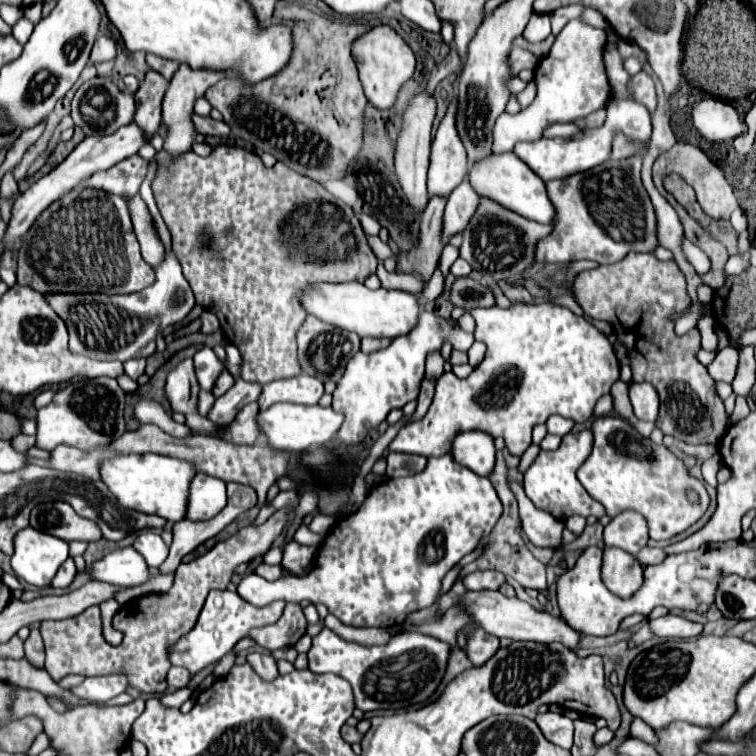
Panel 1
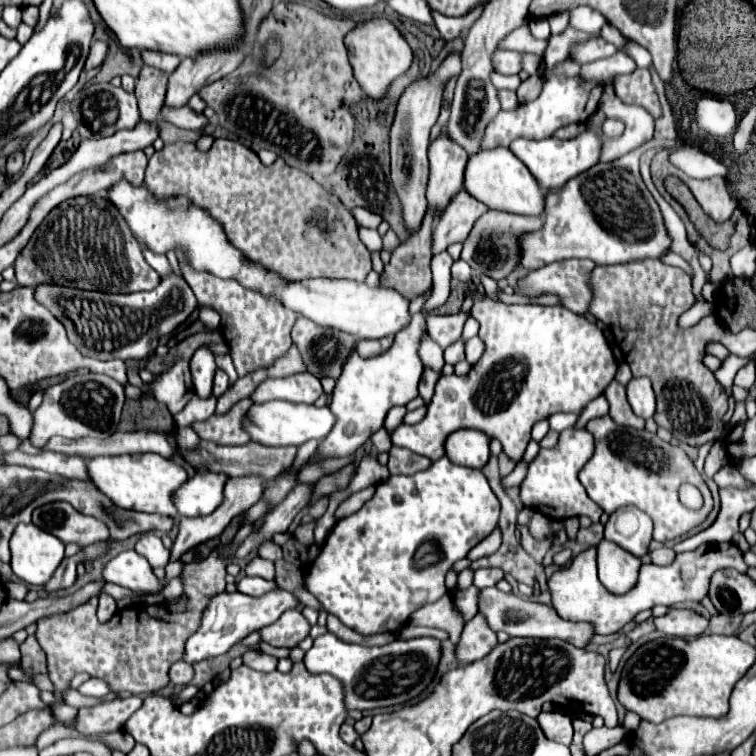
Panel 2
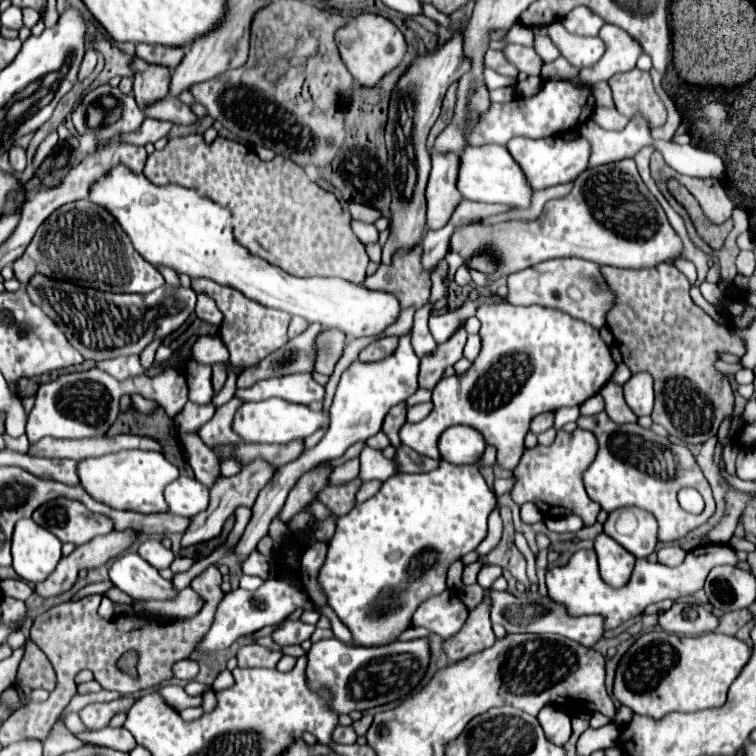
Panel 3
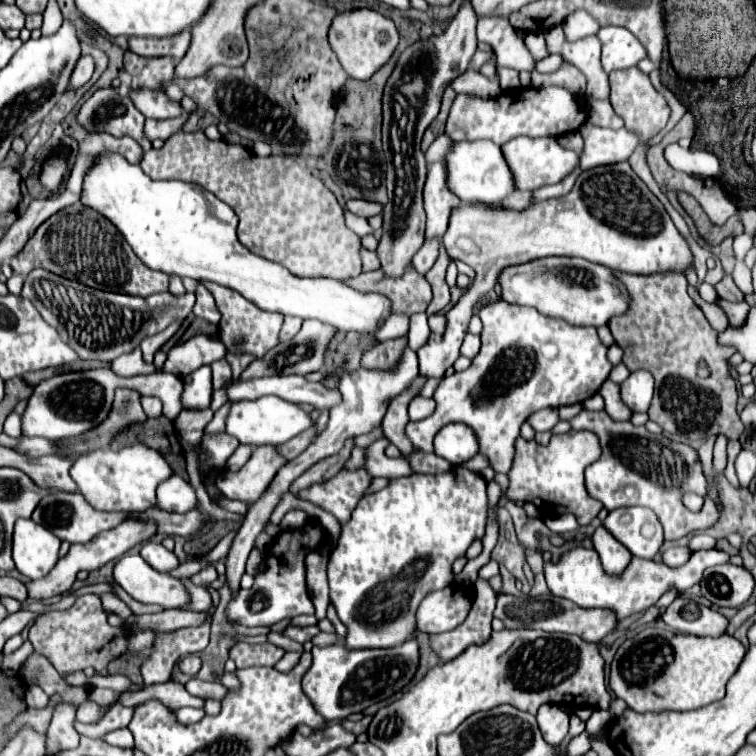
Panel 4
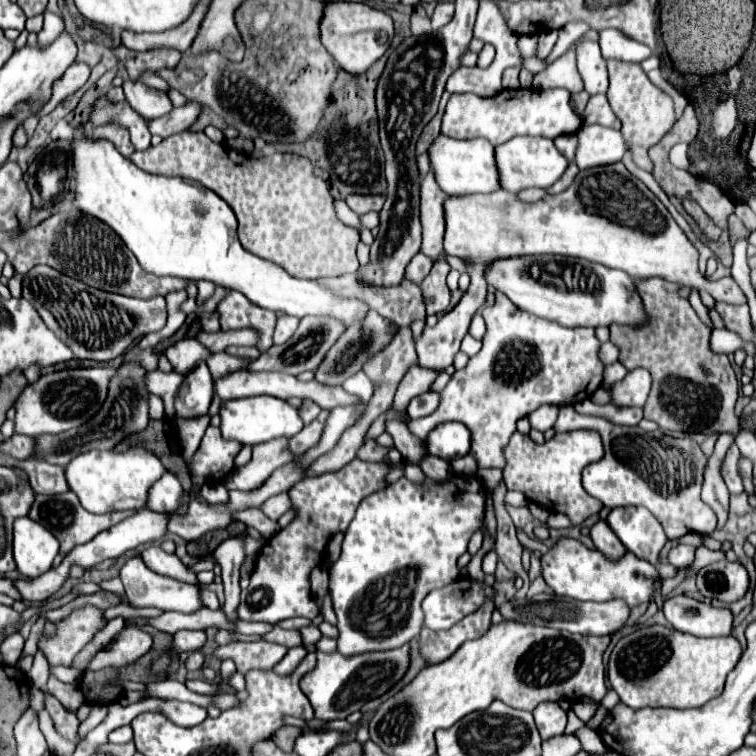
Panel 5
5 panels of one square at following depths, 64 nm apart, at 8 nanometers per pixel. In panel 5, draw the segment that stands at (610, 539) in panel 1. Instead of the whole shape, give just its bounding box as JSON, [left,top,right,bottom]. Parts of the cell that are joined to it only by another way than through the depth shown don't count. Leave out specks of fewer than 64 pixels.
[606,506,676,579]

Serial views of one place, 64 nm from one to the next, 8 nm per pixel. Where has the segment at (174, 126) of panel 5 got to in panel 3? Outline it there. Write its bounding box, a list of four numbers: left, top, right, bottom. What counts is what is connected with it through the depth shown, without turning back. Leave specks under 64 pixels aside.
[116,118,174,146]

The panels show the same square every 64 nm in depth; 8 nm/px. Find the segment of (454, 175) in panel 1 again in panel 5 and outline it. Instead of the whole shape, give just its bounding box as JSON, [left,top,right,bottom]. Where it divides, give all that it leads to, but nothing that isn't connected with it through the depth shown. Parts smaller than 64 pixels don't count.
[420,172,464,272]

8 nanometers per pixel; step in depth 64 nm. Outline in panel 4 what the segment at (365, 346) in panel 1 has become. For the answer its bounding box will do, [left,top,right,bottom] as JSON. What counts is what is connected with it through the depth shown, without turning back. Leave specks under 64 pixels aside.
[362,338,408,370]

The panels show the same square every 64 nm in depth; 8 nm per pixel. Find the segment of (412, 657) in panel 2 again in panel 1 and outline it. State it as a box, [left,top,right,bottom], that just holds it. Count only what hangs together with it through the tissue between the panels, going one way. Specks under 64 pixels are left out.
[308,628,450,712]

